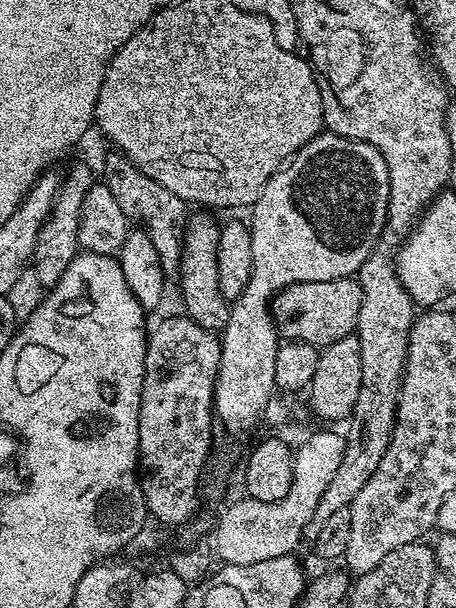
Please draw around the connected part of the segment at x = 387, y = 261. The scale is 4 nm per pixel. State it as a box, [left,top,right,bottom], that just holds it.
[318,251,417,513]

